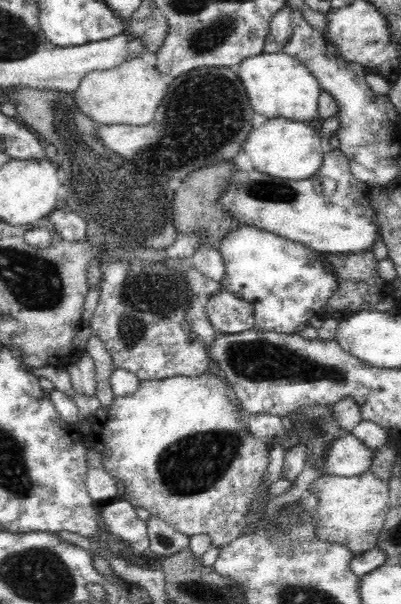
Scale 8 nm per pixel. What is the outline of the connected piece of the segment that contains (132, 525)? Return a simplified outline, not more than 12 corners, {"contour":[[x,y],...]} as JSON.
{"contour":[[128,501],[98,506],[104,534],[128,546],[128,558],[149,548],[146,522]]}

